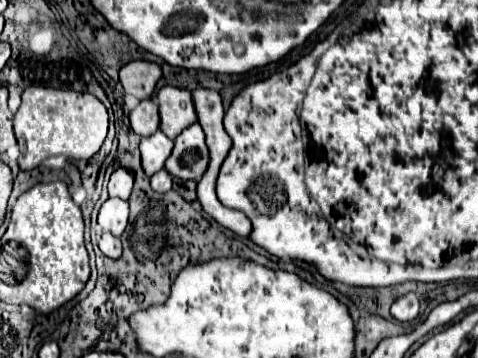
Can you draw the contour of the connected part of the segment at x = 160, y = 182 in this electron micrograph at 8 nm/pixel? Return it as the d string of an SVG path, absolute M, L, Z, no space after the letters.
M166 170L156 172L156 174L150 178L150 182L152 182L152 190L156 190L156 192L160 192L160 194L164 194L164 192L168 192L168 190L172 188L172 176L170 176Z

